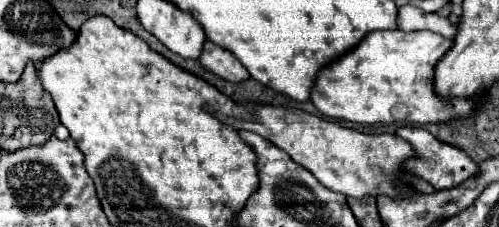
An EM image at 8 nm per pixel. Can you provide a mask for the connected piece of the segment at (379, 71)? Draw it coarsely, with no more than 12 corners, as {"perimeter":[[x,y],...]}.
{"perimeter":[[367,33],[319,69],[313,105],[353,123],[439,123],[433,67],[451,39]]}

